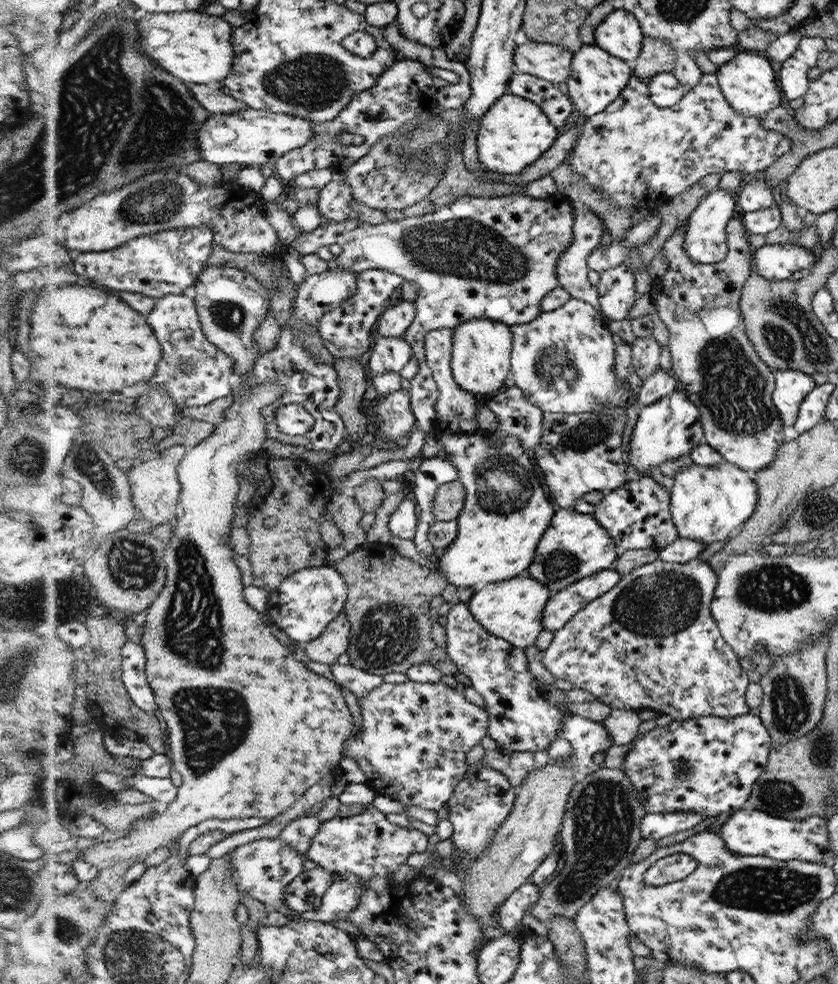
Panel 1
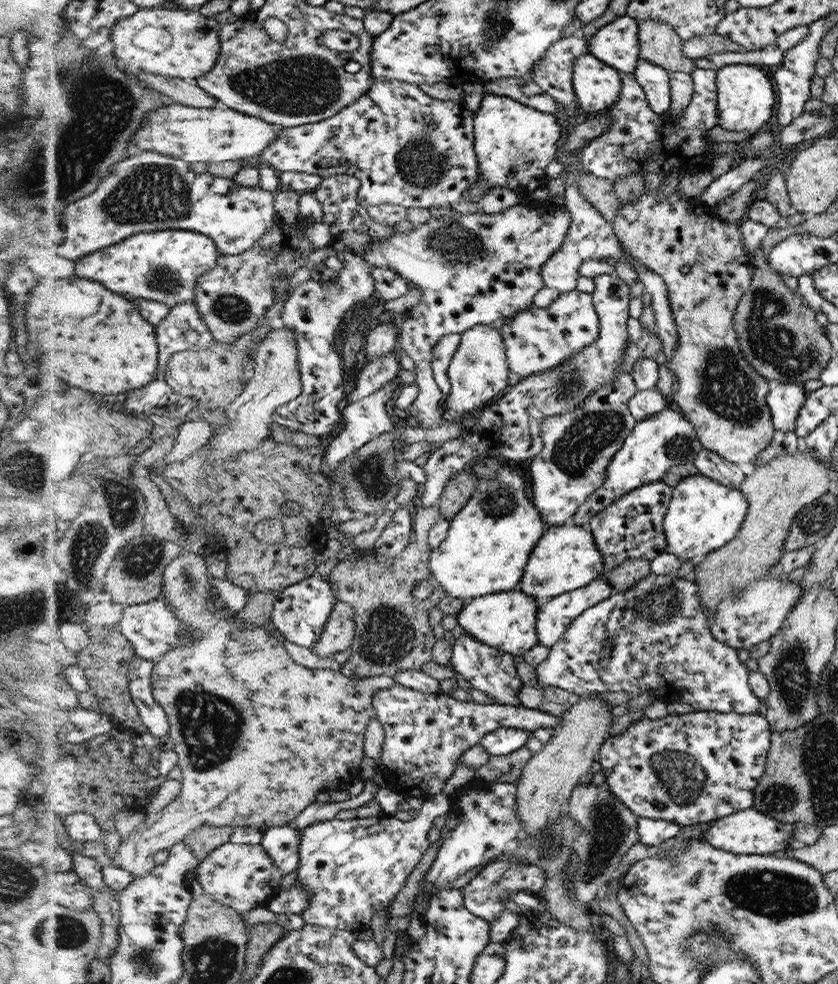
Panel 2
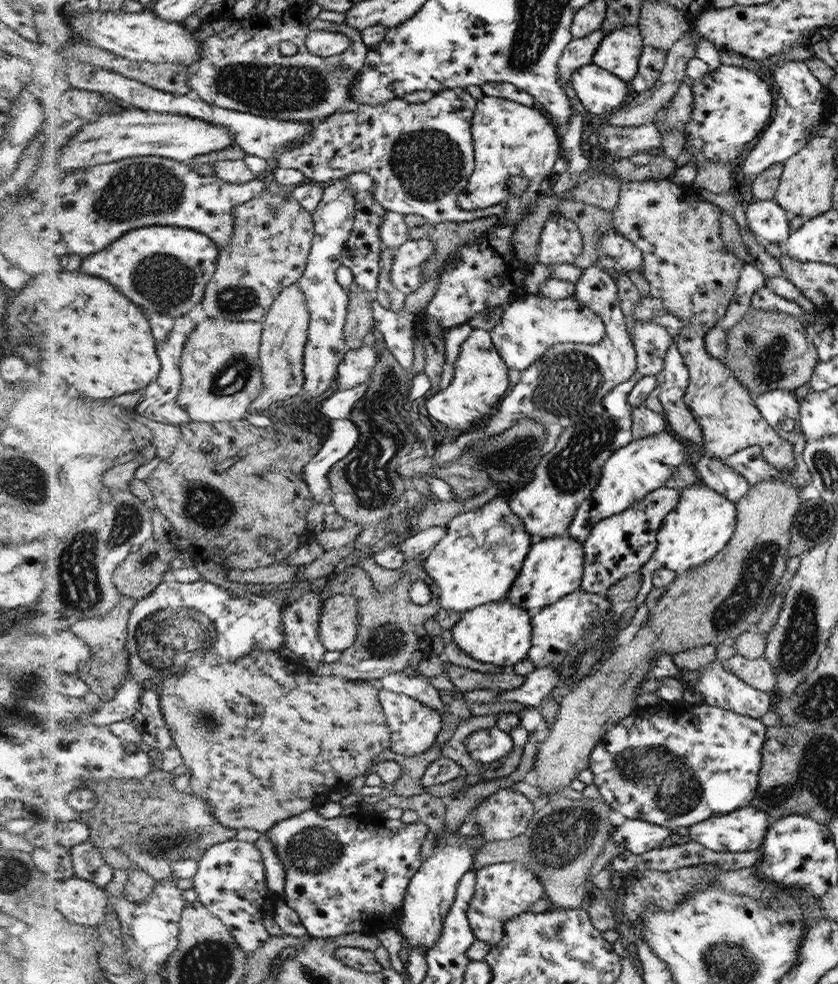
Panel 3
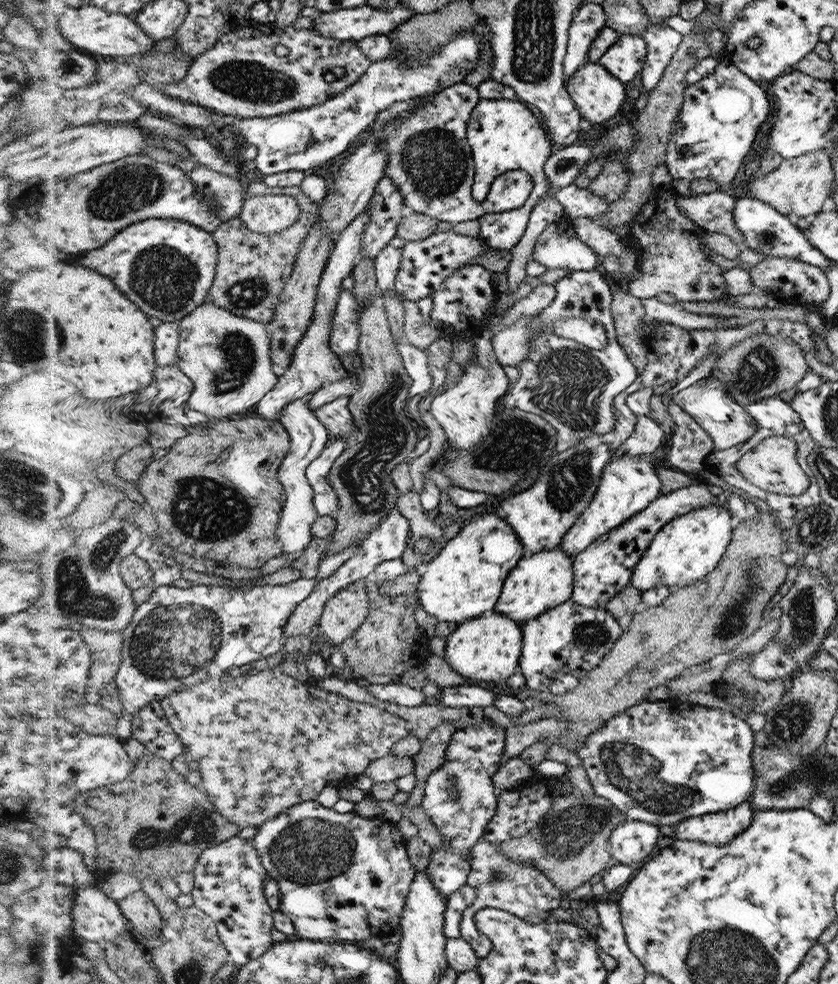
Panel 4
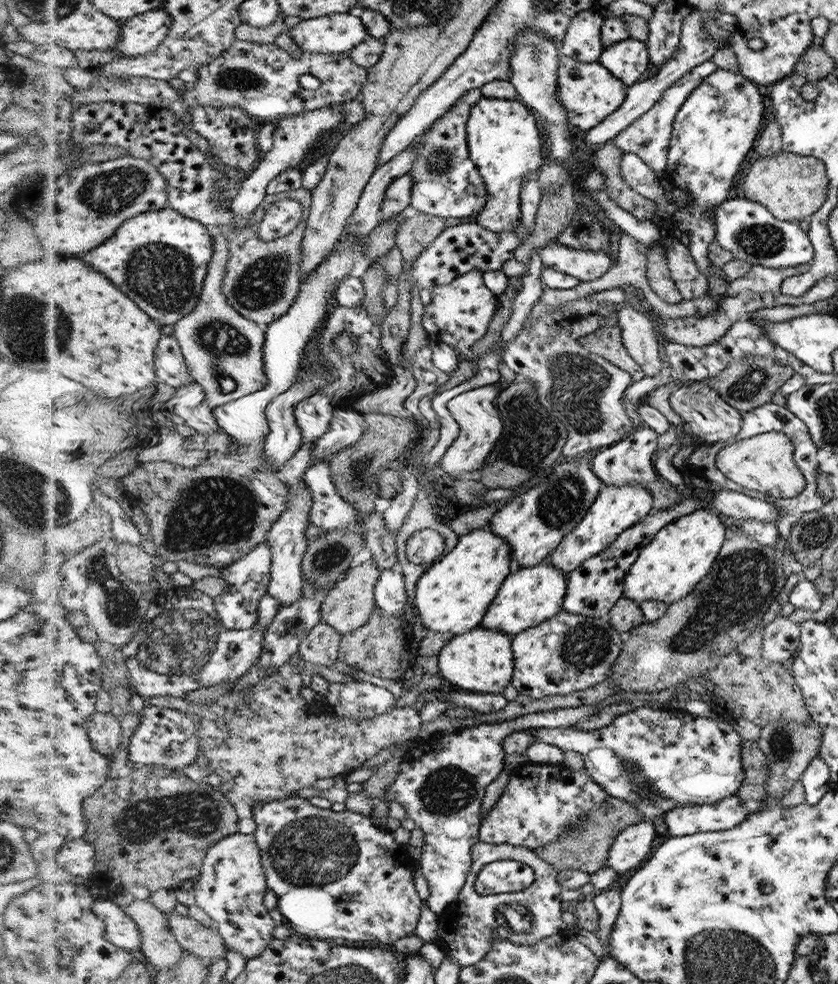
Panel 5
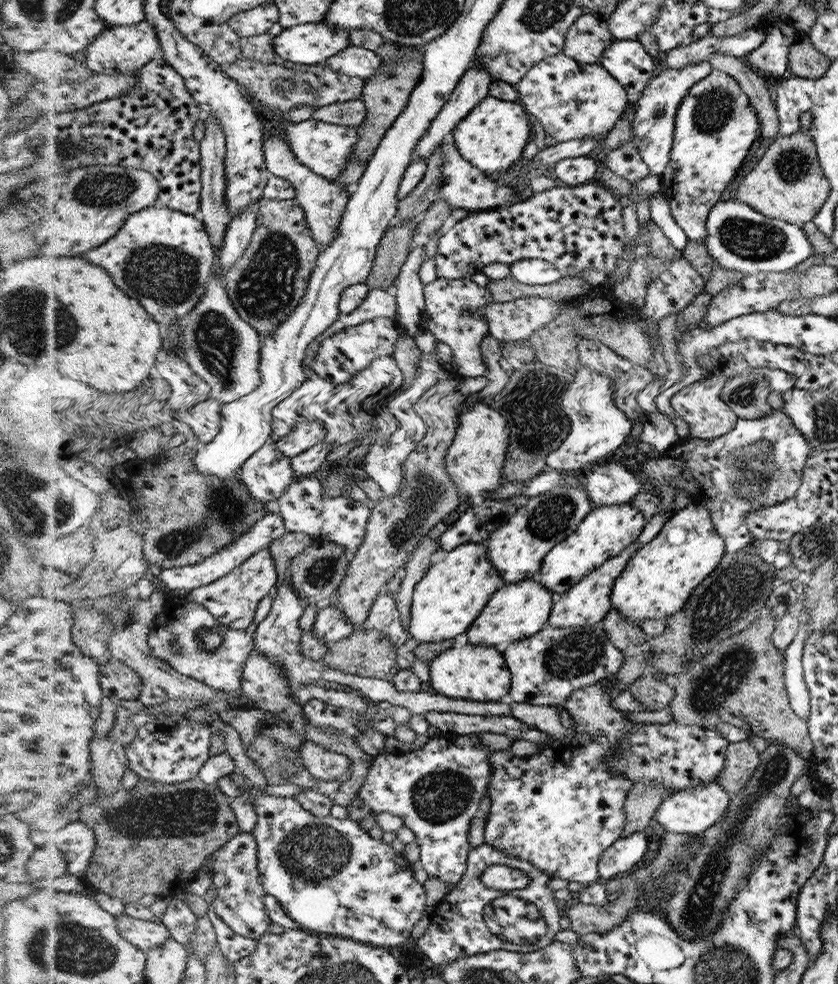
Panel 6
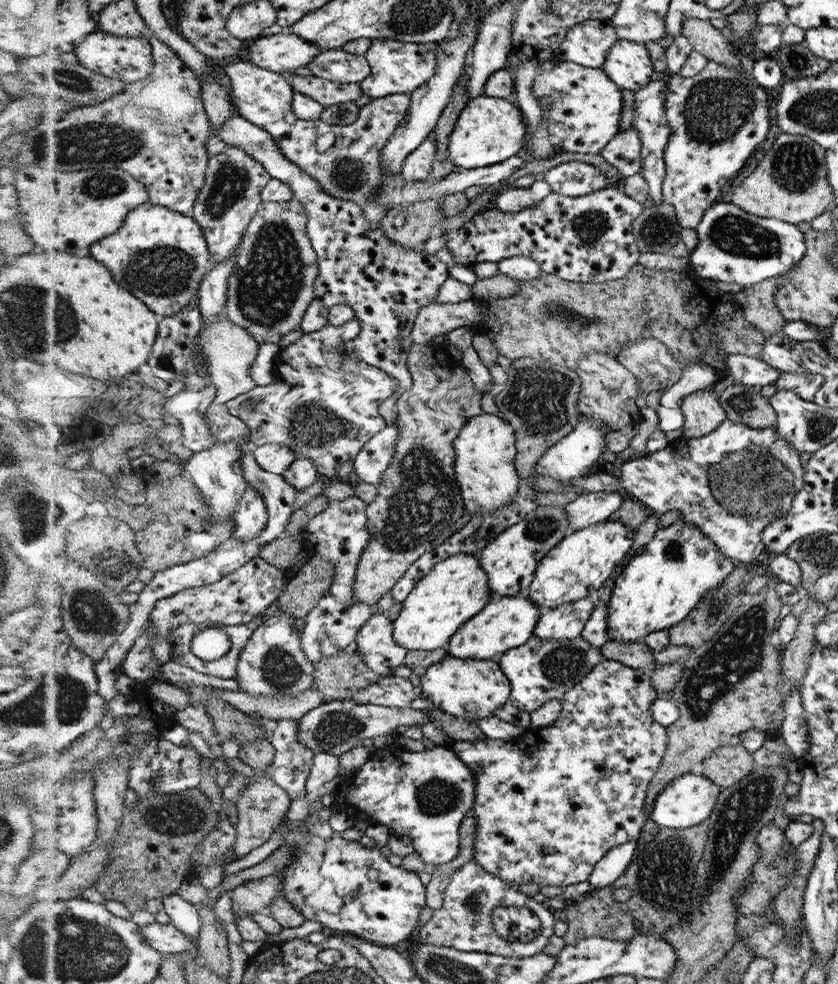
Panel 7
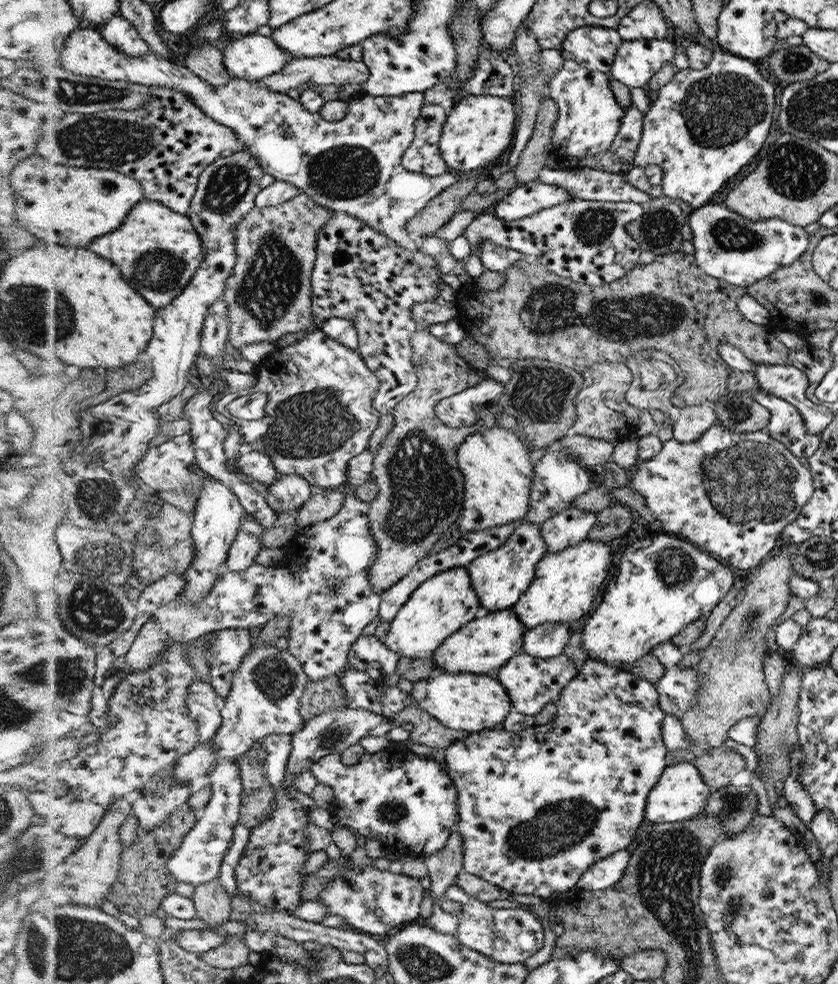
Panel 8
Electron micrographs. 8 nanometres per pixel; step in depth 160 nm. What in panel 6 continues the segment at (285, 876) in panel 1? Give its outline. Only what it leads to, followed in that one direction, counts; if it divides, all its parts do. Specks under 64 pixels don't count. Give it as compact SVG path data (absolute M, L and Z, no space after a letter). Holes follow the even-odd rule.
M240 833L215 854L213 867L216 898L212 907L238 934L256 940L269 933L273 922L265 903L267 890L261 875L260 852L254 833Z

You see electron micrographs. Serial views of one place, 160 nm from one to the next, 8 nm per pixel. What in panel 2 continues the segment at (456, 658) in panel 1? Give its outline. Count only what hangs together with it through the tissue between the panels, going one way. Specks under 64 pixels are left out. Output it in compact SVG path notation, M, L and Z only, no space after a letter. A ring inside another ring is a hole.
M459 628L454 630L454 634L455 642L452 646L451 658L453 670L467 678L474 688L482 690L482 692L494 698L495 703L514 706L522 705L518 701L516 694L524 684L519 679L518 665L514 664L514 656L472 639ZM519 728L496 729L492 734L481 738L480 746L487 749L489 756L504 756L524 747L532 730Z

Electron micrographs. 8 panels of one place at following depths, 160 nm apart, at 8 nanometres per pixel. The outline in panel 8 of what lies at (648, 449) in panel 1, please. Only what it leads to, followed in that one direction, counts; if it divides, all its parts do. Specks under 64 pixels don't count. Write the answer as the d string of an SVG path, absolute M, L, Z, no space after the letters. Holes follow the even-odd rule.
M587 539L554 554L546 554L537 565L537 577L511 609L521 619L525 630L530 630L545 622L567 624L591 612L601 596L602 582L612 568L612 549L610 544Z

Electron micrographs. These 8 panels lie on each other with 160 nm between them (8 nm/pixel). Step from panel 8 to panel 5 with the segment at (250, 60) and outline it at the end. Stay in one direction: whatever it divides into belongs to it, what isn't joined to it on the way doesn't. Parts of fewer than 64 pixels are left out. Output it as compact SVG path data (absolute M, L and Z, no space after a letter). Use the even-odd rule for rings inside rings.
M349 12L302 19L290 33L302 51L310 54L349 53L368 38L360 18Z

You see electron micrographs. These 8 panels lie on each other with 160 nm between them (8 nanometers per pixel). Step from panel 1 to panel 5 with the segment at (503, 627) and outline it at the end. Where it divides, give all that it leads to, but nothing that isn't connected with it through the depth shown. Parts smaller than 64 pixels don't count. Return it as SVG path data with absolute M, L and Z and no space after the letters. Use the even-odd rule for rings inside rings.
M476 626L469 632L453 636L438 658L439 672L445 680L451 682L454 689L500 694L511 684L514 668L512 637L501 632Z

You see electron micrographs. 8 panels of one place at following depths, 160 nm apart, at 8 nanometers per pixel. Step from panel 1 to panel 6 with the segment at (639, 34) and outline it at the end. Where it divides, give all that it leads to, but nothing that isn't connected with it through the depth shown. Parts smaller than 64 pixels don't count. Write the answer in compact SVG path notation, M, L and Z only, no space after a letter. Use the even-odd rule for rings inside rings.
M614 40L598 63L618 79L629 94L629 101L637 103L642 92L654 78L654 60L637 40Z

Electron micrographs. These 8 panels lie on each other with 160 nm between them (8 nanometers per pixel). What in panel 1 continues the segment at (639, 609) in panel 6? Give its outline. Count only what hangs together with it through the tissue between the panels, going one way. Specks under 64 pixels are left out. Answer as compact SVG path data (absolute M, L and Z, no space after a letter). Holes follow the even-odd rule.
M726 460L718 466L700 466L693 463L674 476L674 480L674 522L678 522L677 530L681 538L706 545L720 542L737 533L757 510L759 494L752 473Z

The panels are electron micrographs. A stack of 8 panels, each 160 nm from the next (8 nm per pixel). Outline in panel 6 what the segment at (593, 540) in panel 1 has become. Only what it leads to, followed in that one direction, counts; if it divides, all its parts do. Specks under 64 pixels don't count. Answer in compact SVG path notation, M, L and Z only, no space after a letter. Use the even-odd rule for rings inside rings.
M537 579L518 583L506 583L493 594L477 620L469 626L468 645L494 647L504 652L514 642L532 637L544 628L553 610L556 596Z

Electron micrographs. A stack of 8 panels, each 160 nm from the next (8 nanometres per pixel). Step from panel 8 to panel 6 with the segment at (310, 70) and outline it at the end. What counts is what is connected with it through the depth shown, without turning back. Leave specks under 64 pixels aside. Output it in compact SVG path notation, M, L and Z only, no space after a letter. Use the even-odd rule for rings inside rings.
M350 45L336 56L326 58L322 64L334 72L366 79L380 70L382 56L372 50Z

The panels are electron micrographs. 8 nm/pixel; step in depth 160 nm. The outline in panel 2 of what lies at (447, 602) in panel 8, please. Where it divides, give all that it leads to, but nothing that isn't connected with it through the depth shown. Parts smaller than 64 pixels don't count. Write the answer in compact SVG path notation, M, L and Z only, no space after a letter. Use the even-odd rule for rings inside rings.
M507 461L501 464L496 479L478 477L472 470L472 466L468 466L466 471L477 478L477 490L473 498L466 503L465 509L460 510L449 521L448 536L439 548L432 550L428 567L436 582L446 591L447 596L467 601L486 594L496 594L518 588L521 579L525 576L525 567L529 565L529 558L545 533L546 524L542 521L538 508L530 504L530 498L526 496L524 480L520 478L515 468L508 466Z

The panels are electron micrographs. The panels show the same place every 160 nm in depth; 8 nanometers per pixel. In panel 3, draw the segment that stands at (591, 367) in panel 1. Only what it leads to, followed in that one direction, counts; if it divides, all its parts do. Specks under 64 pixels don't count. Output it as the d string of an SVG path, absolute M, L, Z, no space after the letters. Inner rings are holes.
M526 294L526 298L520 298L506 306L500 322L492 331L492 341L507 367L524 371L542 358L552 345L598 344L603 341L606 333L602 318L590 308L578 303L573 296L550 301L537 294Z

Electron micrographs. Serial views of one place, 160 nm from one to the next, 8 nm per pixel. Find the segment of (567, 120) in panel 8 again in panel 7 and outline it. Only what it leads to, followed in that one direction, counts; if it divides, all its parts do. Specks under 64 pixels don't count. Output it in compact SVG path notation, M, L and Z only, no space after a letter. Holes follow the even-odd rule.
M559 59L552 71L537 72L532 83L532 94L538 104L540 98L552 98L553 106L547 116L549 141L564 153L601 154L601 150L621 131L622 91L602 68L584 67Z

